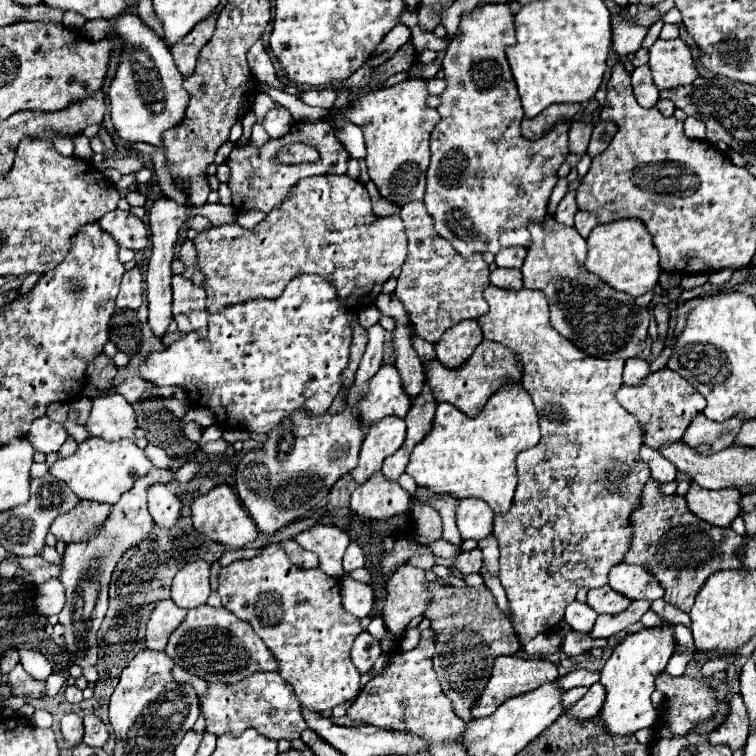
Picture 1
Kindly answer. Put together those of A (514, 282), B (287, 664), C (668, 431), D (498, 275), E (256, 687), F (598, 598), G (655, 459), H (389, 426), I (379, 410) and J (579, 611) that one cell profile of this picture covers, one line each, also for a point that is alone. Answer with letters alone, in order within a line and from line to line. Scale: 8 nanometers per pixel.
A D
B
C
E
F
G
H
I
J

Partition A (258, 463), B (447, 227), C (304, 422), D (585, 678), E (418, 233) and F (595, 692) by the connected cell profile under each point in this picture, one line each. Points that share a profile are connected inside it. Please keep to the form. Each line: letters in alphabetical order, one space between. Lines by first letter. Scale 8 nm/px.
A C
B
D
E
F

